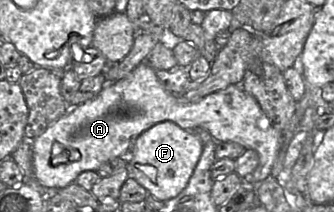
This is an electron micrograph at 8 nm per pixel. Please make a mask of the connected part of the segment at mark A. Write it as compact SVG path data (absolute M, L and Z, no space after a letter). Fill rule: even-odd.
M146 61L142 62L125 78L105 87L94 98L71 107L63 116L53 122L33 141L33 170L37 182L45 189L61 189L75 182L83 171L97 171L106 161L116 157L128 157L138 136L153 125L171 121L183 129L203 127L216 140L234 141L246 149L254 149L259 154L259 163L255 170L242 180L258 182L266 179L282 147L282 134L271 124L257 100L235 84L213 92L197 102L179 101L175 94L168 92L156 77L154 70Z

